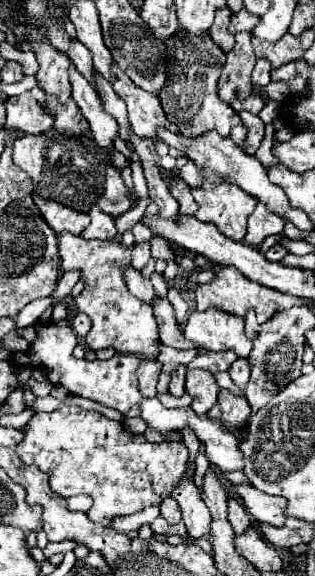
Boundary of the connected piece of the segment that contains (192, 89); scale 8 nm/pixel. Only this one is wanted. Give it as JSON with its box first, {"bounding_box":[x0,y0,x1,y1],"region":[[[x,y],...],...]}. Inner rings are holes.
{"bounding_box":[159,28,241,136],"region":[[[179,28],[171,38],[165,40],[167,46],[167,80],[159,92],[159,100],[167,118],[179,128],[181,134],[195,136],[209,130],[217,130],[221,136],[229,136],[229,130],[241,124],[239,114],[219,98],[217,82],[227,60],[225,52],[215,46],[209,34],[191,34]]]}

